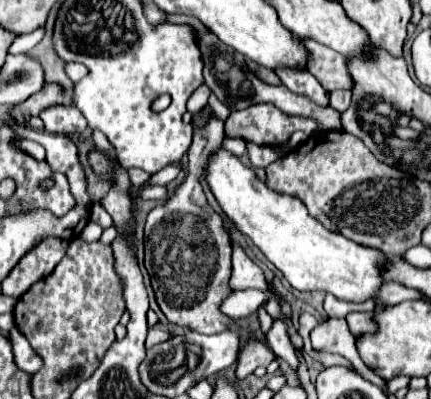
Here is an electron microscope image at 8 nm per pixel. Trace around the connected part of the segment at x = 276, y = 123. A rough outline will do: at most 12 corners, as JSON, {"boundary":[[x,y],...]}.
{"boundary":[[271,104],[231,112],[225,136],[281,146],[317,122],[293,118]]}

